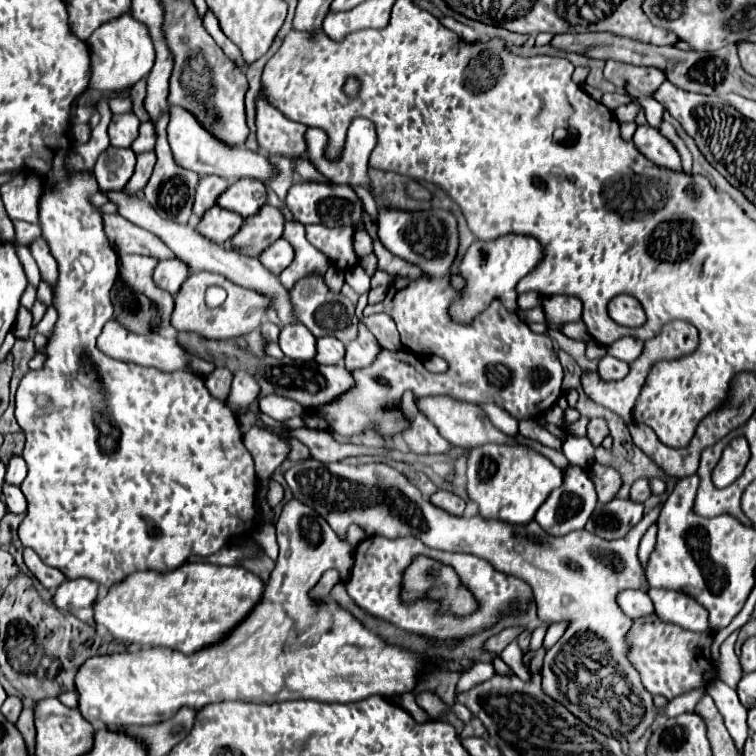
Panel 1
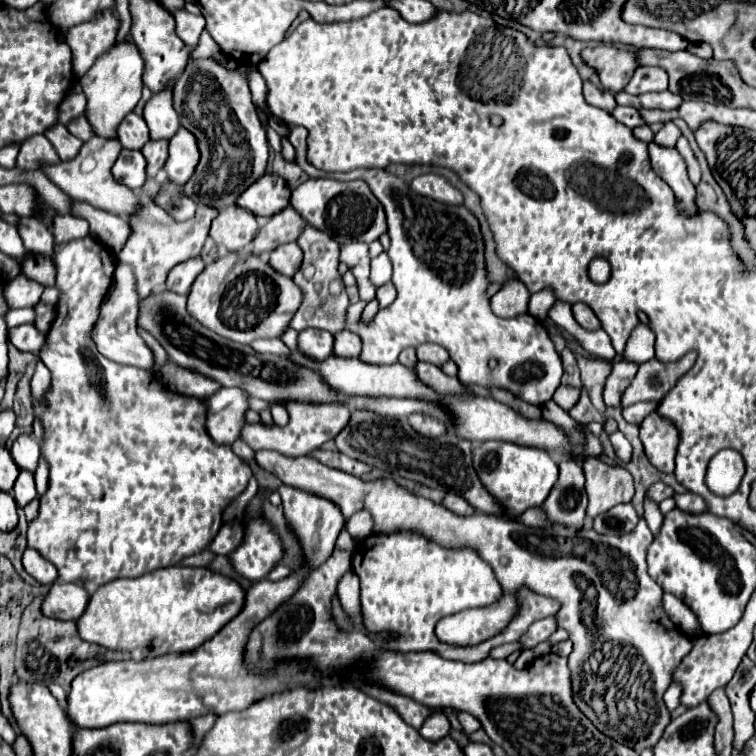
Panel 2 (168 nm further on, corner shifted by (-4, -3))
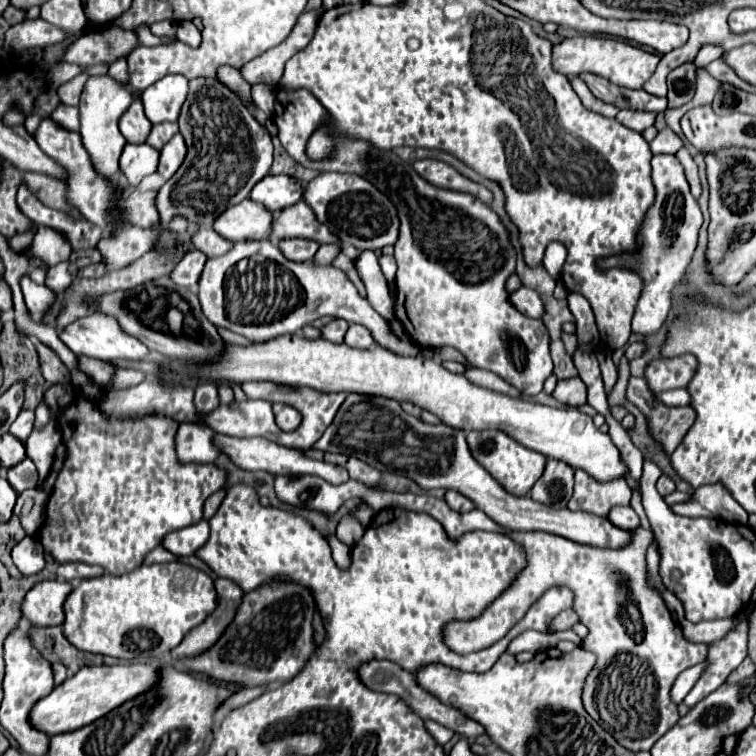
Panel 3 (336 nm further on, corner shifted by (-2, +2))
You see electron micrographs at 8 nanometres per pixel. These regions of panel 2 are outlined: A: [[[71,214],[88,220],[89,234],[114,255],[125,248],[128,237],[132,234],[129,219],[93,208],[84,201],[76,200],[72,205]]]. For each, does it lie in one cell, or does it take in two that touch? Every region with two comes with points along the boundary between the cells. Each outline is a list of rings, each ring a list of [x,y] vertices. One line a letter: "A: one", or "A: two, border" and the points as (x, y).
A: one

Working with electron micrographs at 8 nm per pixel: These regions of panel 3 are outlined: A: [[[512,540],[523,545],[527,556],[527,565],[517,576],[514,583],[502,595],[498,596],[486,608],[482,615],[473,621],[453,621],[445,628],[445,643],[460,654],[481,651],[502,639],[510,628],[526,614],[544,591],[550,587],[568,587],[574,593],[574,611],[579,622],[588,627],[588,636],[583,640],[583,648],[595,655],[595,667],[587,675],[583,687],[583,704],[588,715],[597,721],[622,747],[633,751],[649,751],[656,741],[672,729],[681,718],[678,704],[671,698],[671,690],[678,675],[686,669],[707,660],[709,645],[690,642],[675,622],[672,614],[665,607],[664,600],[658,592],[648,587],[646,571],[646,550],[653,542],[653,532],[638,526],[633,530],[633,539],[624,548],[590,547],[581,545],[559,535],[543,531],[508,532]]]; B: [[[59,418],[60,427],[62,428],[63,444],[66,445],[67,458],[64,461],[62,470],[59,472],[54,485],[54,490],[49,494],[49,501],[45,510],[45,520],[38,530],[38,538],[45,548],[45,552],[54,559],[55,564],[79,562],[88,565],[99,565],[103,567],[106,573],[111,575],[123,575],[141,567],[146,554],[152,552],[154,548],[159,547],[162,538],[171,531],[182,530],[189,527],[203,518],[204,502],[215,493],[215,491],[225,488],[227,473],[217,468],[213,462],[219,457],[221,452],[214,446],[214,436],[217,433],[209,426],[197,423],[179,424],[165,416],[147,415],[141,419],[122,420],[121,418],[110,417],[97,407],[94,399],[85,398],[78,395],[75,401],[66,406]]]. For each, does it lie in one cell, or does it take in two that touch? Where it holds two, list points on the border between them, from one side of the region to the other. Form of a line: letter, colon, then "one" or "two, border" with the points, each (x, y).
A: one
B: two, border (179, 424), (174, 436), (176, 458), (183, 463), (212, 464)

